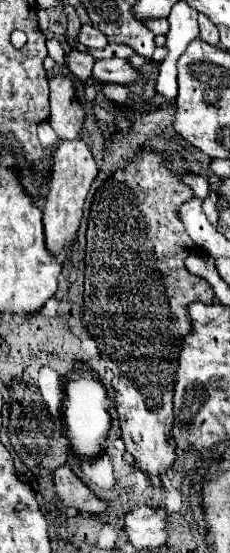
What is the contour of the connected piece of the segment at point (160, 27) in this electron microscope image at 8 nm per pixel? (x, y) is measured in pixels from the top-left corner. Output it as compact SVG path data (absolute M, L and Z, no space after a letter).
M167 18L152 19L145 23L145 26L155 35L166 35L169 31Z

